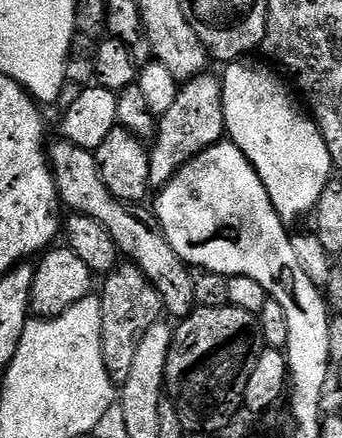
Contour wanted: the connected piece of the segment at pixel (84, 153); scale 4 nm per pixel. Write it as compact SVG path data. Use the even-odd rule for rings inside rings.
M60 141L52 147L50 144L49 162L51 177L55 181L55 190L59 192L62 206L67 206L68 212L88 215L93 217L93 221L101 221L109 237L113 237L113 241L119 246L120 252L126 258L128 255L131 258L128 260L140 267L153 289L157 289L164 312L168 316L171 314L170 318L175 321L186 319L197 306L193 297L193 271L181 257L177 257L173 245L169 245L154 210L147 205L126 203L113 197L113 193L105 189L105 181L101 181L94 150Z

